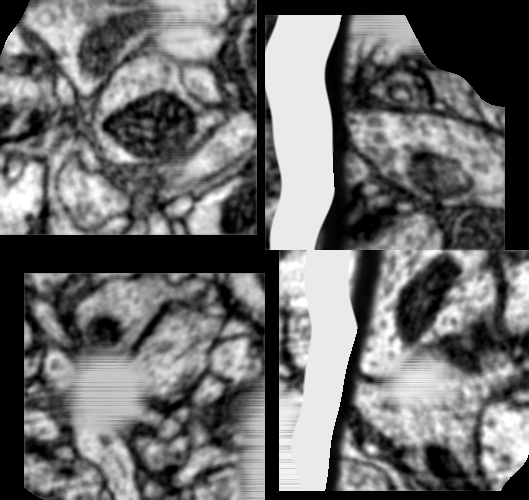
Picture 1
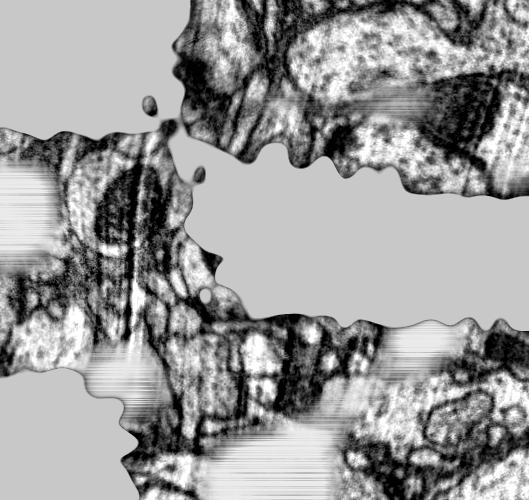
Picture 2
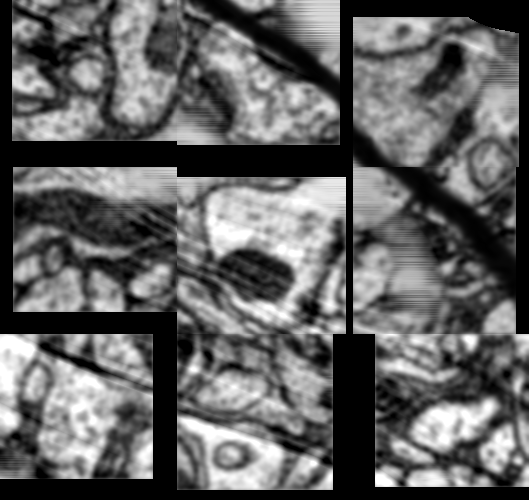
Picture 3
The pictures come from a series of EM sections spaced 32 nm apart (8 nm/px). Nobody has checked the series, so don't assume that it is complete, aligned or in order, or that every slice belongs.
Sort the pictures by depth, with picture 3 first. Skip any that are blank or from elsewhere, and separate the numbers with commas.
3, 1, 2

